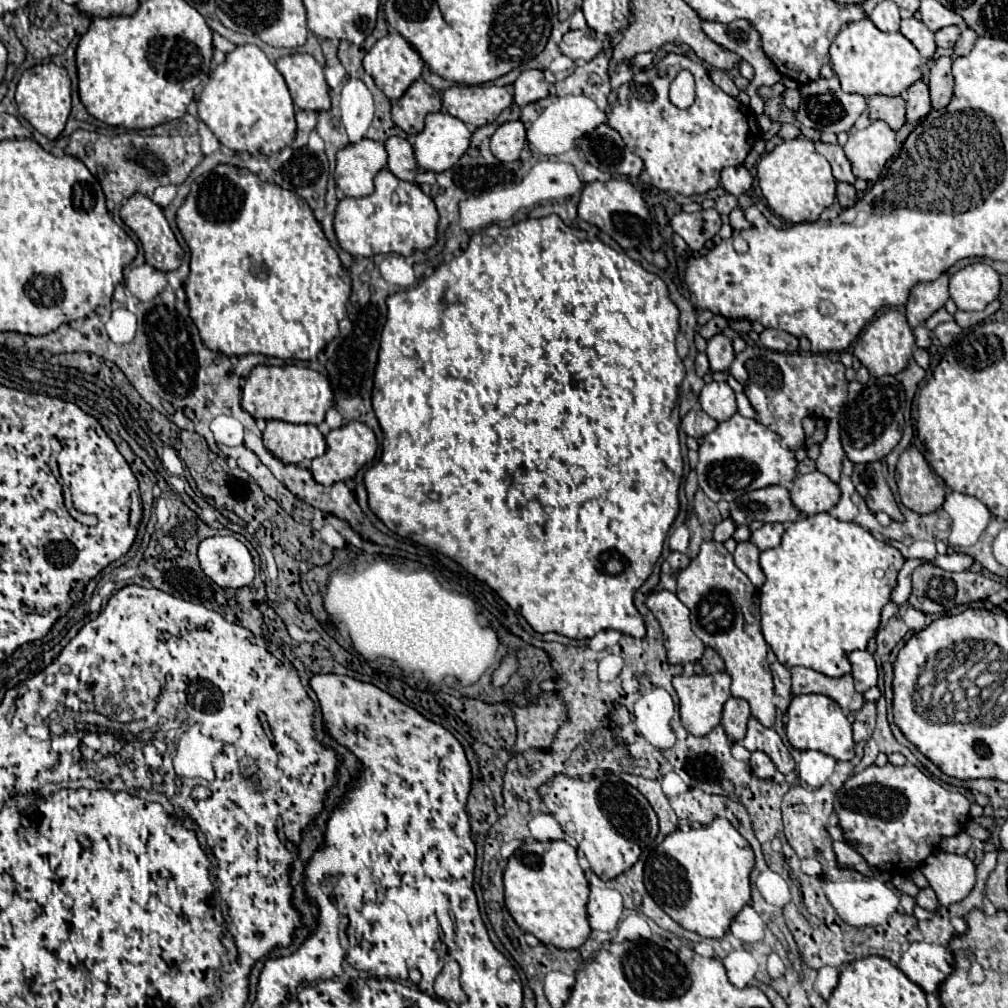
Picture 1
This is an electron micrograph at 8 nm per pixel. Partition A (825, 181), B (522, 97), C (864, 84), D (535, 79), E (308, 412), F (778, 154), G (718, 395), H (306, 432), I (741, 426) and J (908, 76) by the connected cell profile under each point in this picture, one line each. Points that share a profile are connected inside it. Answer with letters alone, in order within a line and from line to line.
A F
B D
C J
E
G
H
I

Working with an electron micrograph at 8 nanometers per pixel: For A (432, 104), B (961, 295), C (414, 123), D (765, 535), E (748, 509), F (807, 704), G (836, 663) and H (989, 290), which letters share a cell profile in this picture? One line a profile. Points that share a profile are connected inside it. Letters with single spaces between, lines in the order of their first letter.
A C
B H
D
E
F
G

